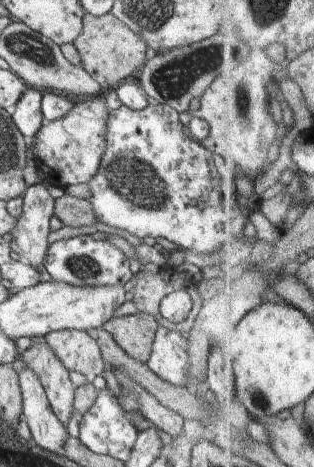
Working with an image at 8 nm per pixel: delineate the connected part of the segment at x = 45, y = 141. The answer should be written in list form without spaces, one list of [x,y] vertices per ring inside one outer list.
[[[105,97],[83,98],[76,101],[65,116],[43,123],[36,134],[35,158],[40,165],[39,170],[47,172],[52,183],[62,188],[80,182],[89,184],[89,180],[97,174],[107,148],[109,111]]]

